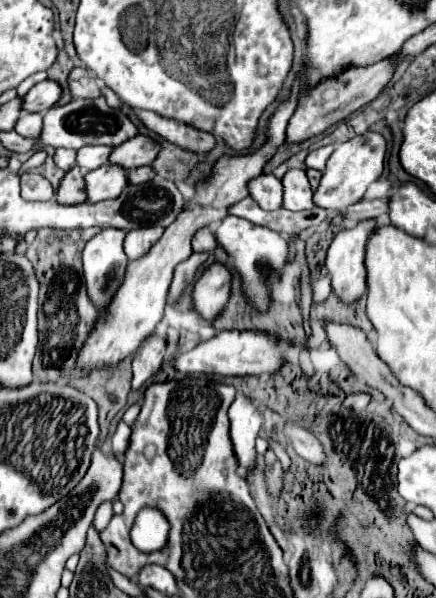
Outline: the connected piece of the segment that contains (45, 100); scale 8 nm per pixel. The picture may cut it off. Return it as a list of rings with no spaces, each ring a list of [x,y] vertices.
[[[46,79],[38,85],[34,85],[26,95],[24,95],[24,109],[26,111],[40,111],[44,113],[46,109],[50,109],[54,103],[58,103],[62,95],[62,87],[60,83],[52,81],[52,79]]]

